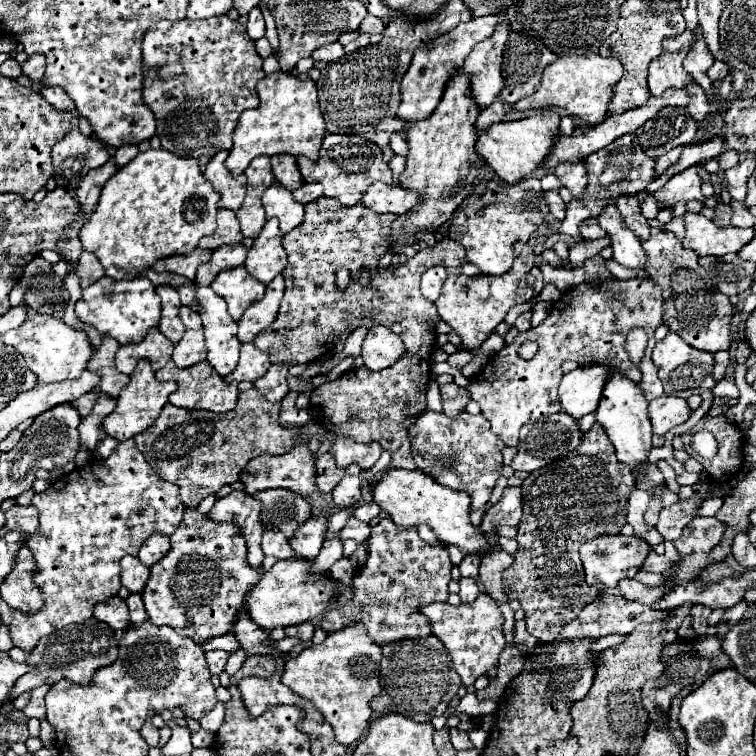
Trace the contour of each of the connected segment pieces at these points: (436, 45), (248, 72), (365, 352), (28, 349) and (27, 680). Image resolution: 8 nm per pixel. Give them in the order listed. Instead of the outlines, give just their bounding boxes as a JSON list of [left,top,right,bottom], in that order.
[[398,12,508,122],[142,14,266,172],[362,326,404,370],[4,314,94,384],[8,618,118,700]]

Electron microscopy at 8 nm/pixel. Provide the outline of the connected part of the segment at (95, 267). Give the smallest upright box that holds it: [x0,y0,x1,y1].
[78,252,104,288]

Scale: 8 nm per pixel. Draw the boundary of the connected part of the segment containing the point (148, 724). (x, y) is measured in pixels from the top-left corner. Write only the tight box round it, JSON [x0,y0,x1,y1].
[141,718,159,746]

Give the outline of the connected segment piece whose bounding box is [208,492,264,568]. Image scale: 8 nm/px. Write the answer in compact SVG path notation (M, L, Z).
M230 492L228 496L220 498L212 510L208 512L208 518L214 522L230 522L240 528L240 532L246 538L248 546L248 564L252 568L262 566L262 534L264 526L260 526L260 502L244 492Z

